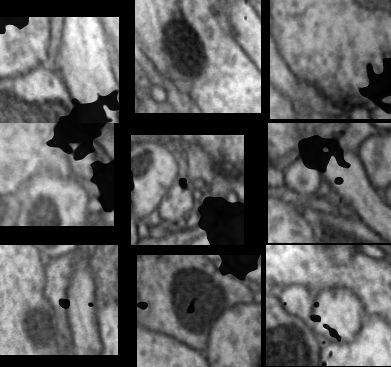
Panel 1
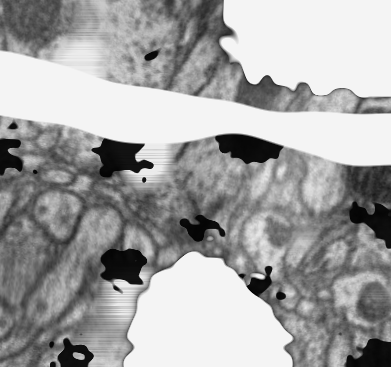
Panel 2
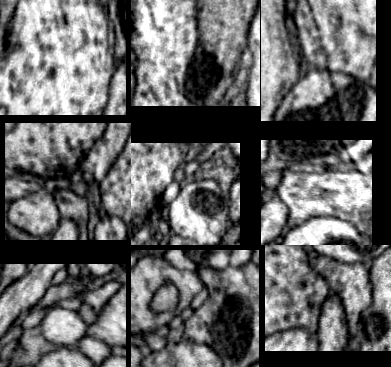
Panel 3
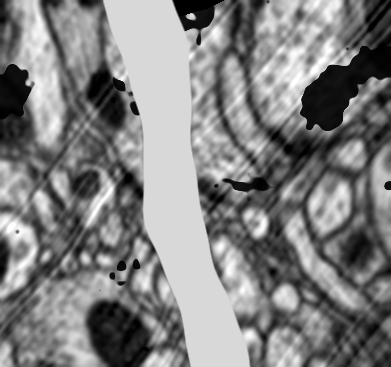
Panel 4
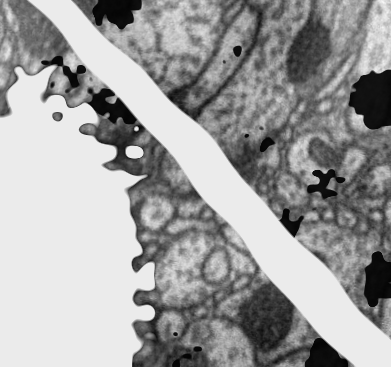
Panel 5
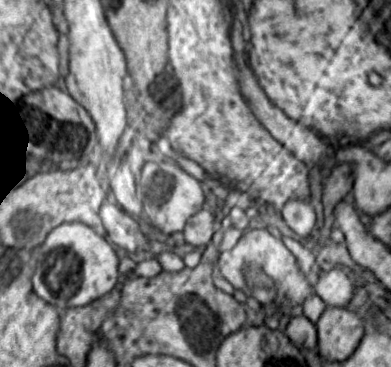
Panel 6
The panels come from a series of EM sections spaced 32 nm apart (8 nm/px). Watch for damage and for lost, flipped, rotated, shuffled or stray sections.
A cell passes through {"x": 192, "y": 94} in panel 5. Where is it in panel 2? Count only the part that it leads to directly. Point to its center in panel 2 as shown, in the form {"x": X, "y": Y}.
{"x": 195, "y": 71}

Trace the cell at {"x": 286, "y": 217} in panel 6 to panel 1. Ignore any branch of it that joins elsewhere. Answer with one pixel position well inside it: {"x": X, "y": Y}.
{"x": 304, "y": 177}

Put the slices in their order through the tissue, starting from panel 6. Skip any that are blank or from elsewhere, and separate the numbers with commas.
6, 3, 4, 5, 1, 2

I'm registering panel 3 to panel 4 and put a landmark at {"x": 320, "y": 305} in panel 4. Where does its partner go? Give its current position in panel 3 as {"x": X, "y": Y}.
{"x": 18, "y": 331}

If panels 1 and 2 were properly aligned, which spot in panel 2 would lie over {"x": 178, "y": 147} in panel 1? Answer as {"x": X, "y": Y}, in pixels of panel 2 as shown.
{"x": 239, "y": 211}

